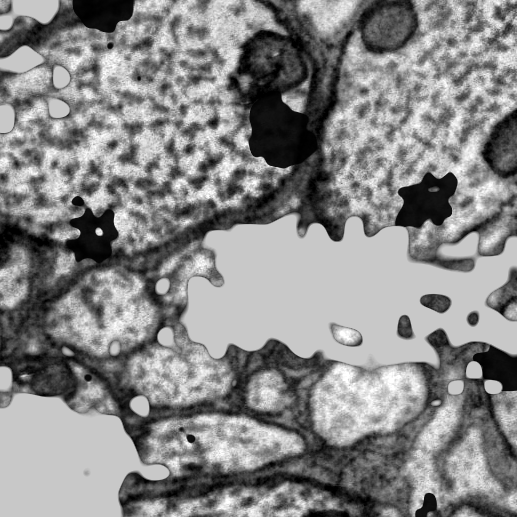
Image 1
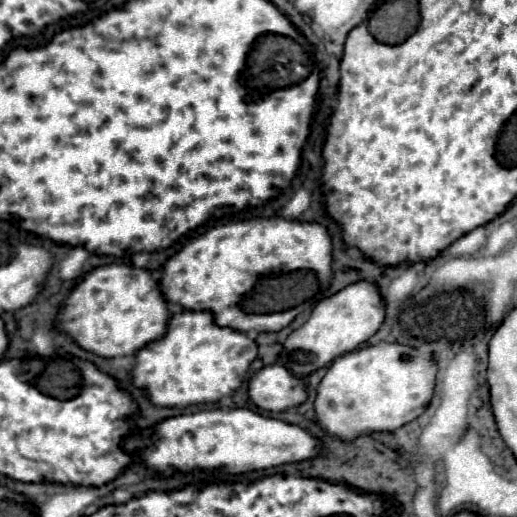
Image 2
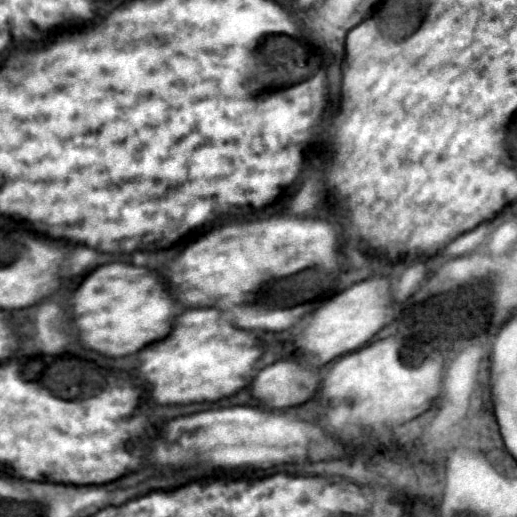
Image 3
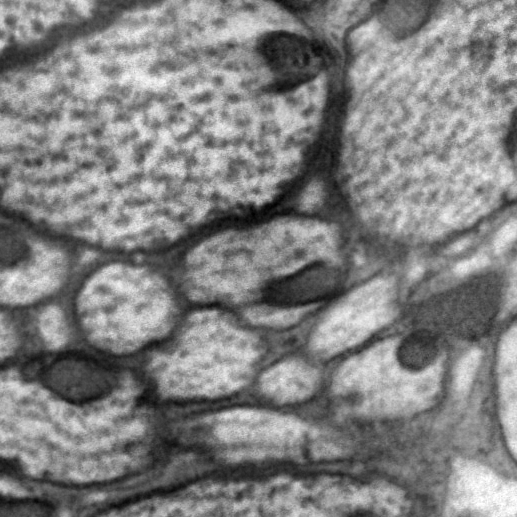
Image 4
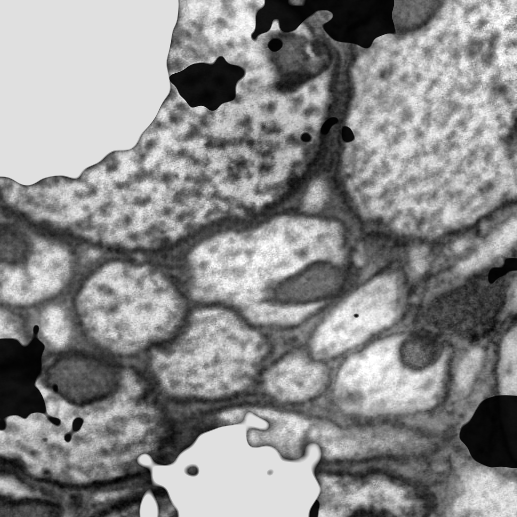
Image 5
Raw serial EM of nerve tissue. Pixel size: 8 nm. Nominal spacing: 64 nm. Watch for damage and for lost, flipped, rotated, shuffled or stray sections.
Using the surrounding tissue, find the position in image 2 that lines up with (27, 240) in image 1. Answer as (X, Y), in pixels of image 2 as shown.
(27, 240)

